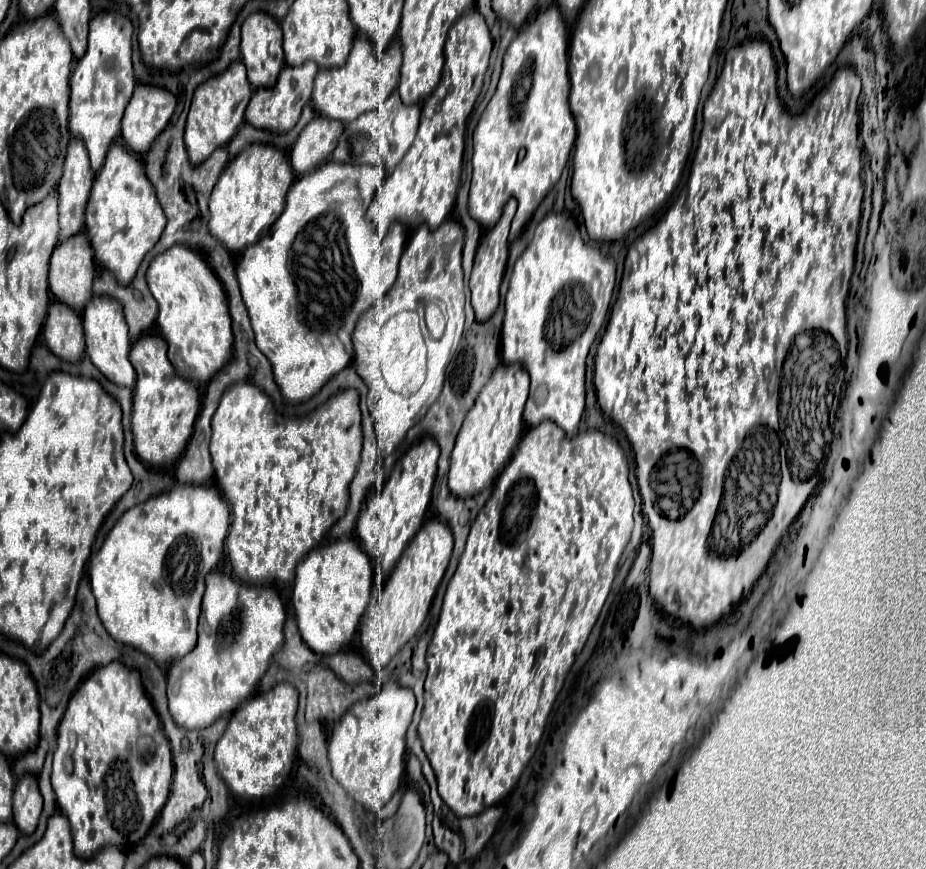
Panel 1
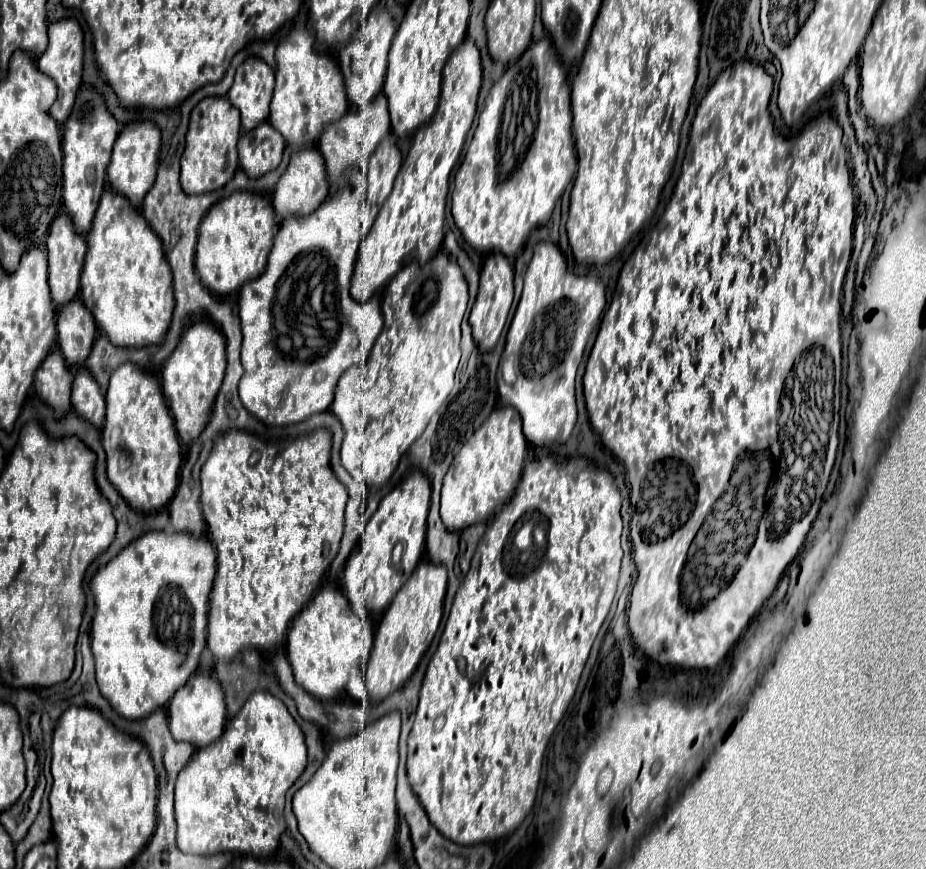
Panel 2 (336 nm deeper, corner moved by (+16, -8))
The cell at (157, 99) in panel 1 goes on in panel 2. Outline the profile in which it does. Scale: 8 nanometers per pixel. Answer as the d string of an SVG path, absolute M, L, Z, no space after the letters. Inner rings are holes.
M148 120L126 124L116 138L112 160L108 164L108 184L118 194L124 194L132 202L132 206L140 206L146 192L154 184L158 152L160 152L160 130L156 128L156 124Z

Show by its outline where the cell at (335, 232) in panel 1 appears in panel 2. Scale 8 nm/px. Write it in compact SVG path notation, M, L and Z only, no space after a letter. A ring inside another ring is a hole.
M342 188L336 190L334 194L330 194L312 214L308 216L292 216L292 218L284 218L280 222L278 234L274 238L274 246L270 250L268 256L268 266L266 270L260 274L258 280L246 282L240 292L238 292L238 306L240 306L240 320L242 320L242 368L244 374L240 378L240 400L244 404L244 408L254 414L258 420L262 420L264 424L272 424L272 426L288 426L288 424L296 424L306 420L312 414L320 414L326 412L334 400L334 388L336 382L340 378L340 374L344 370L348 370L354 364L364 364L376 336L382 330L382 308L380 308L380 298L374 296L368 302L356 302L350 294L350 286L352 286L352 270L356 264L356 254L358 254L358 246L360 246L360 212L362 212L362 204L364 204L364 194L358 188Z

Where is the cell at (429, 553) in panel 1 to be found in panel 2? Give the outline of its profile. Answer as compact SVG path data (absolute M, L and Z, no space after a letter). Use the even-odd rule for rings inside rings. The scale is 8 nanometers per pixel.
M422 560L416 566L416 570L406 578L396 598L390 602L374 634L372 652L366 660L368 664L364 666L364 686L368 690L370 702L384 700L396 688L404 686L404 682L410 678L410 674L414 672L416 664L428 650L438 630L444 594L446 594L446 568L442 564Z

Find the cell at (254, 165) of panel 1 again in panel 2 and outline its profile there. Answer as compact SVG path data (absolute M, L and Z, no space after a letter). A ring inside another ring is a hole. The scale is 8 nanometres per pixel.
M240 190L214 204L200 222L196 244L196 272L204 286L216 294L232 294L244 282L258 278L266 266L276 224L272 202L256 192Z

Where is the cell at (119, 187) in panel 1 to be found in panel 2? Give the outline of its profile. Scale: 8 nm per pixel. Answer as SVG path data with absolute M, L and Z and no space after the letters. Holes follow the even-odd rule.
M104 190L100 196L96 216L92 220L92 228L86 234L86 244L88 244L88 252L80 276L80 298L94 314L98 328L106 332L108 338L118 346L160 344L170 326L172 308L174 308L172 274L168 270L168 264L164 262L162 242L152 232L146 218L122 194Z

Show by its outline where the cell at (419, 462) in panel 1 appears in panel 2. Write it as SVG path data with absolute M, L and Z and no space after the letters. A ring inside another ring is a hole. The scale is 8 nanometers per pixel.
M424 472L410 474L402 484L398 484L390 494L386 494L374 512L374 516L368 520L366 532L362 536L360 550L348 558L344 568L344 590L348 600L356 610L372 608L372 610L386 610L388 602L394 598L396 590L404 584L404 578L412 574L416 564L420 562L420 556L424 552L424 536L426 536L426 516L428 516L428 502L430 502L430 480ZM396 544L402 546L400 560L394 558ZM372 578L376 584L376 592L372 600L364 596L364 582Z

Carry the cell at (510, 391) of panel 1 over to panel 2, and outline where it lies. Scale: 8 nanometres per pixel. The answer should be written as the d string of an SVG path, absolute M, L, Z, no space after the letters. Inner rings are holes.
M496 406L484 424L454 456L440 492L440 518L448 530L462 530L490 518L496 506L508 502L526 458L526 438L520 416L512 406Z

